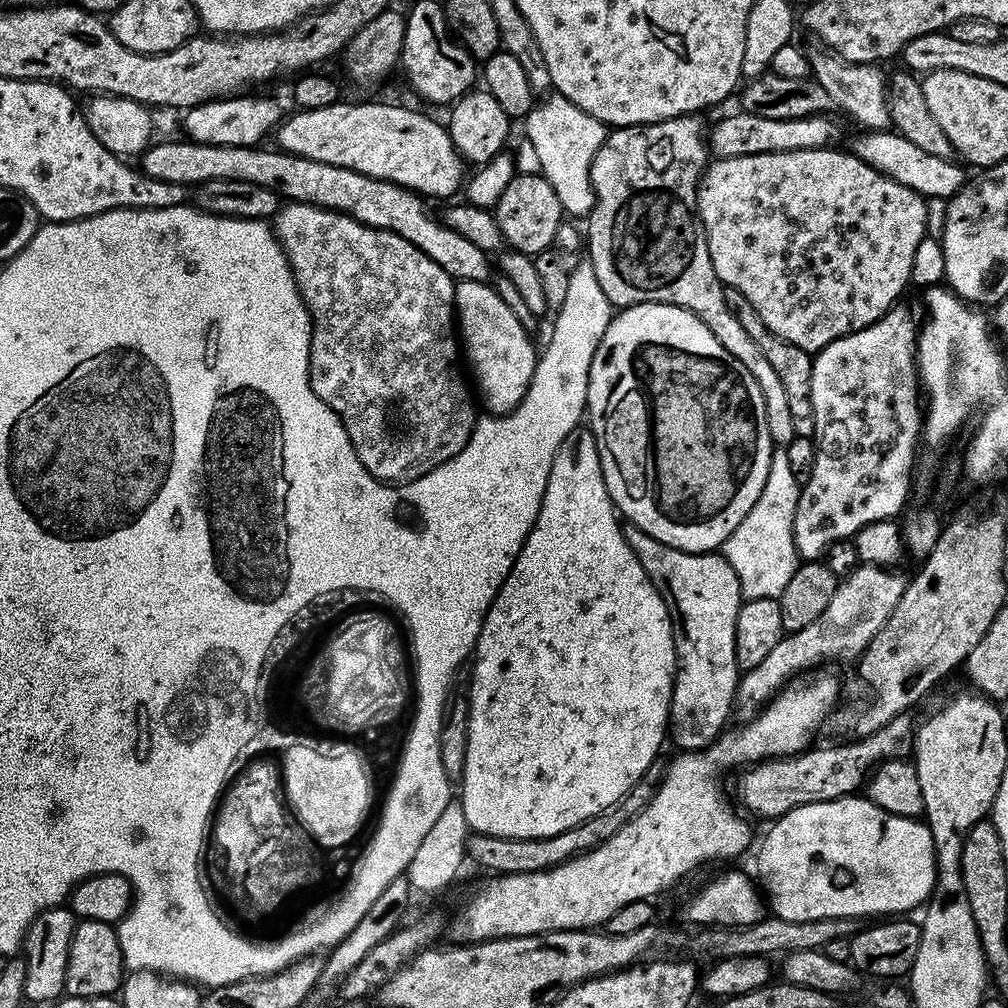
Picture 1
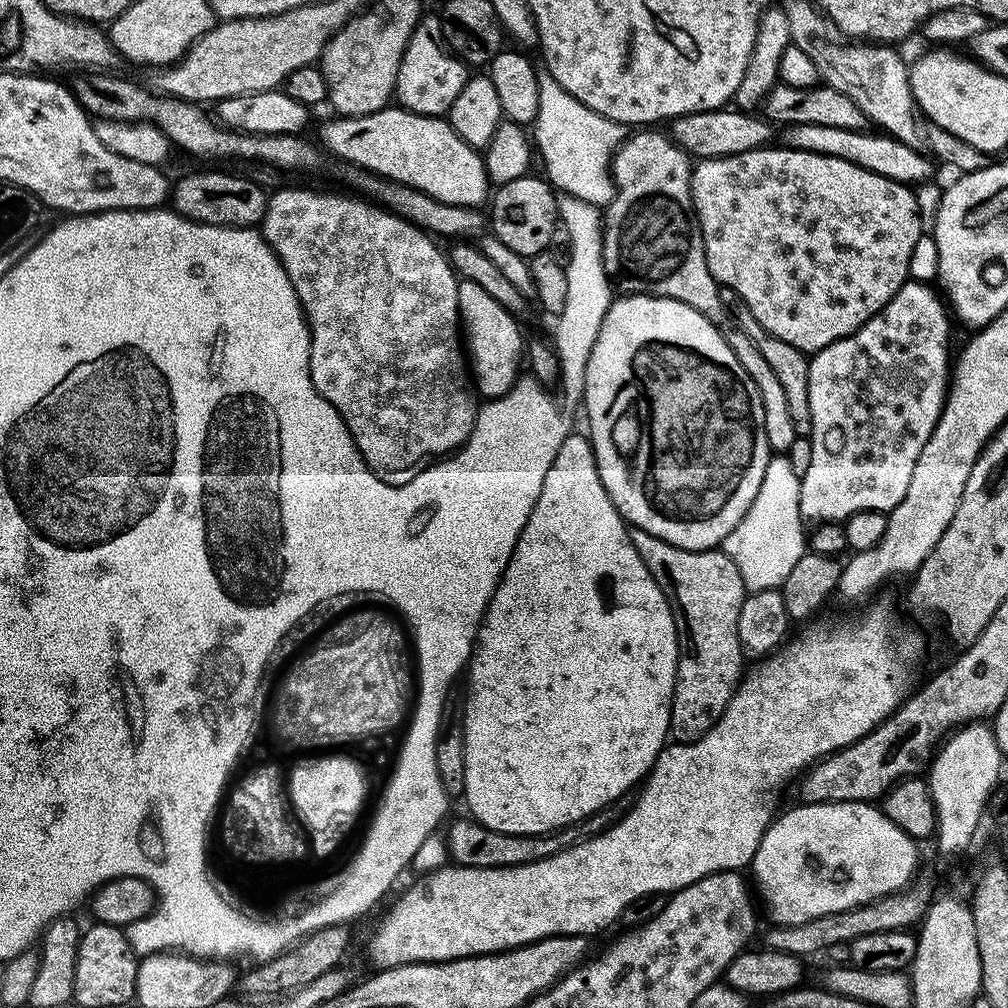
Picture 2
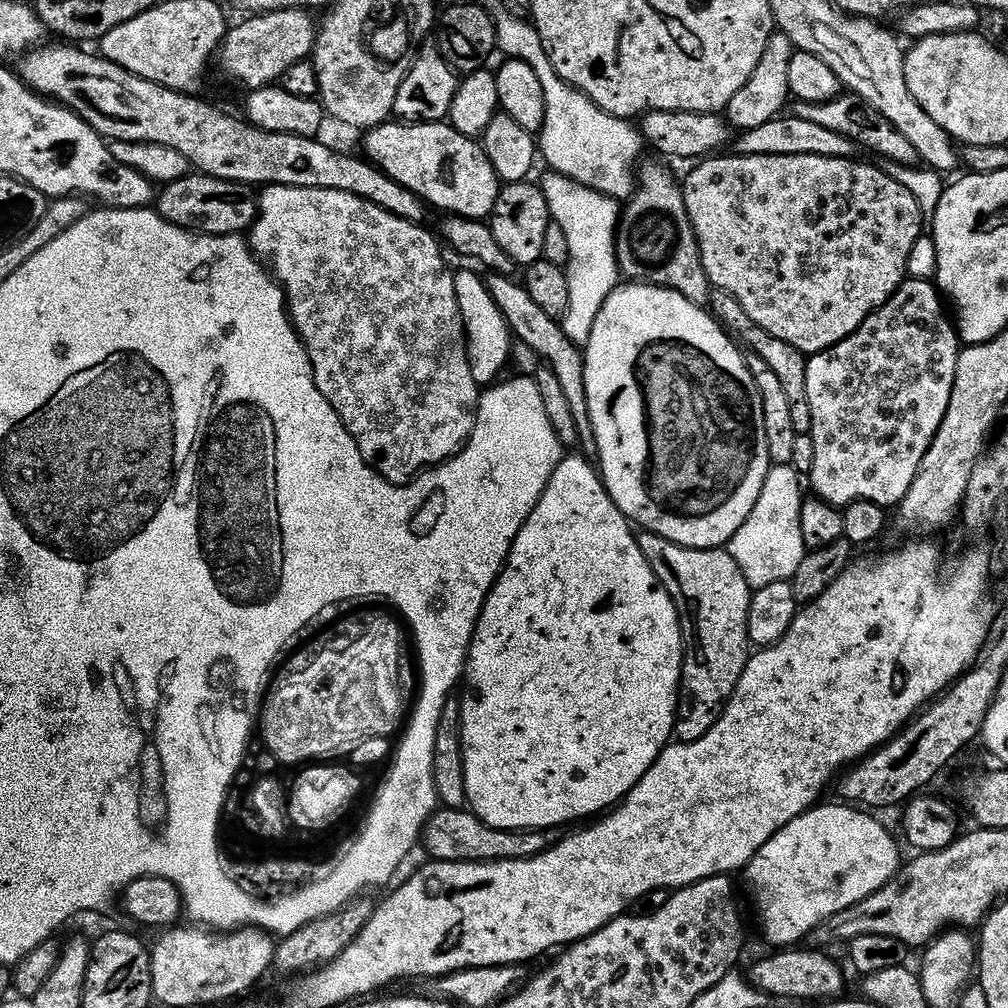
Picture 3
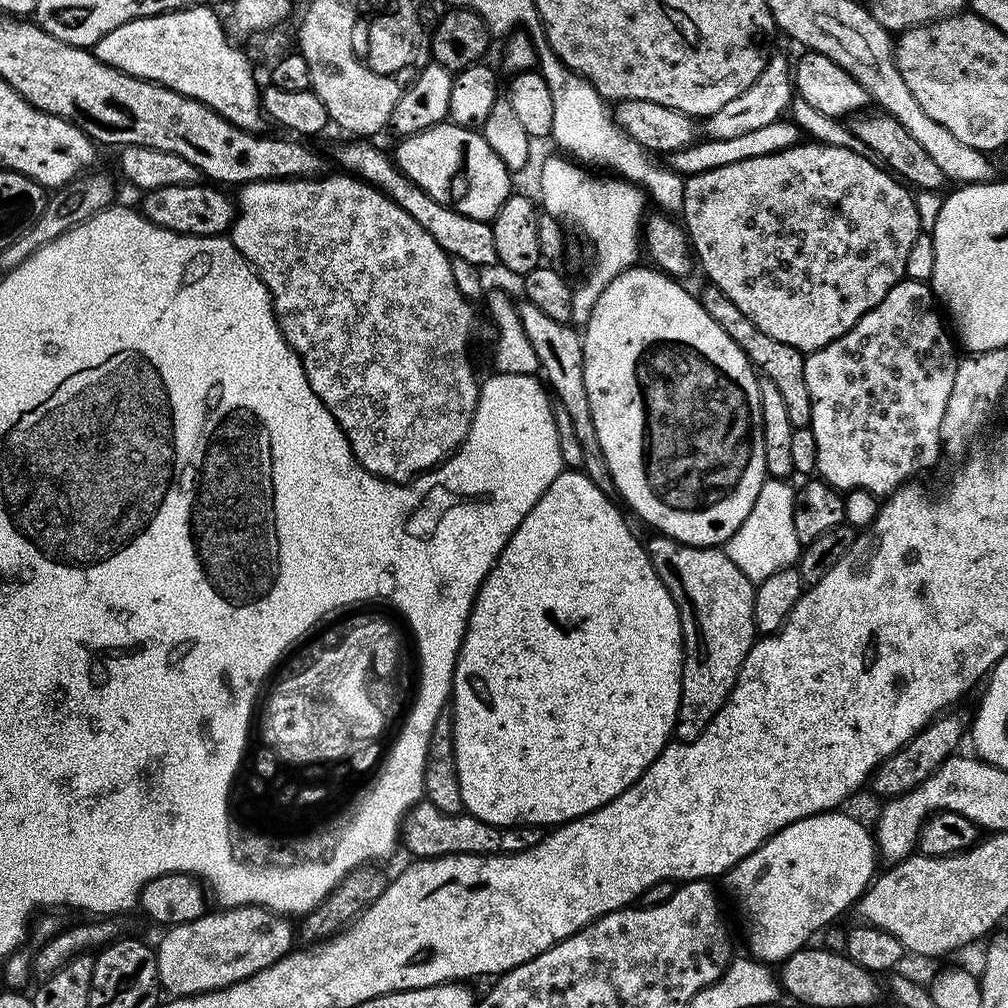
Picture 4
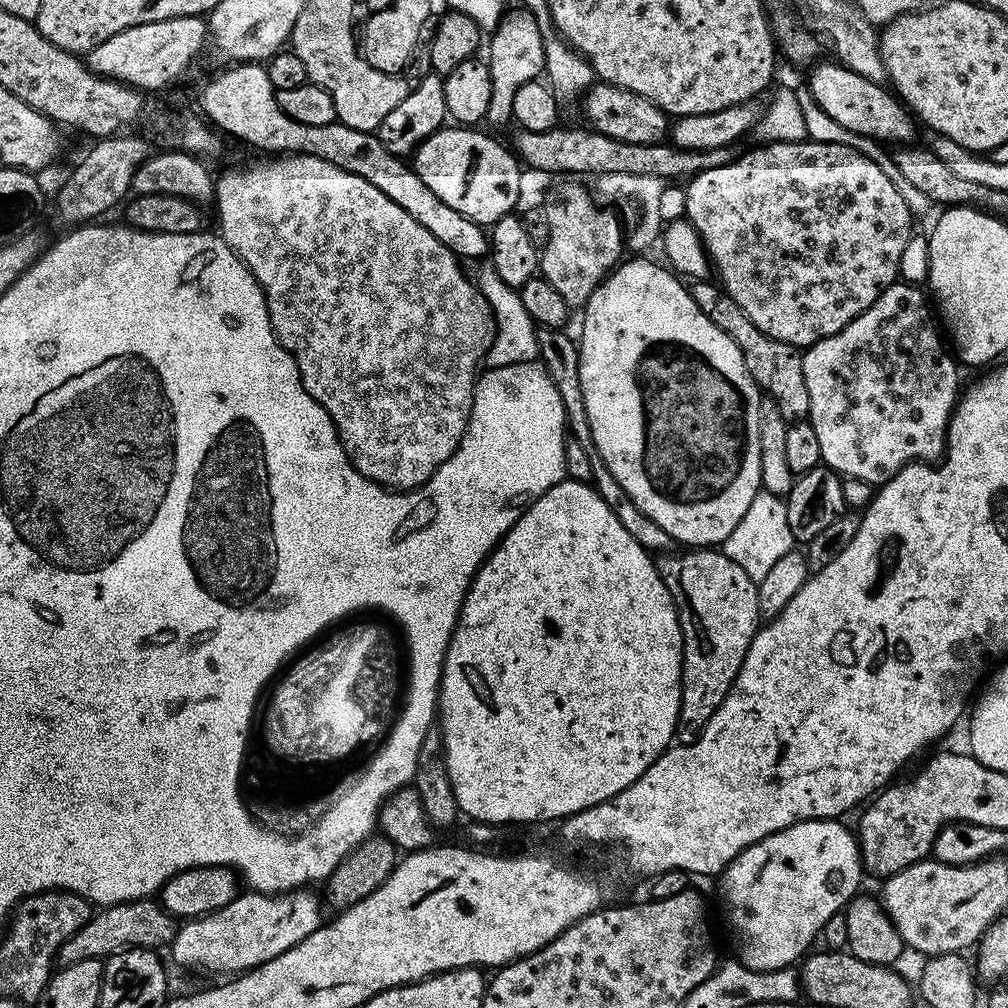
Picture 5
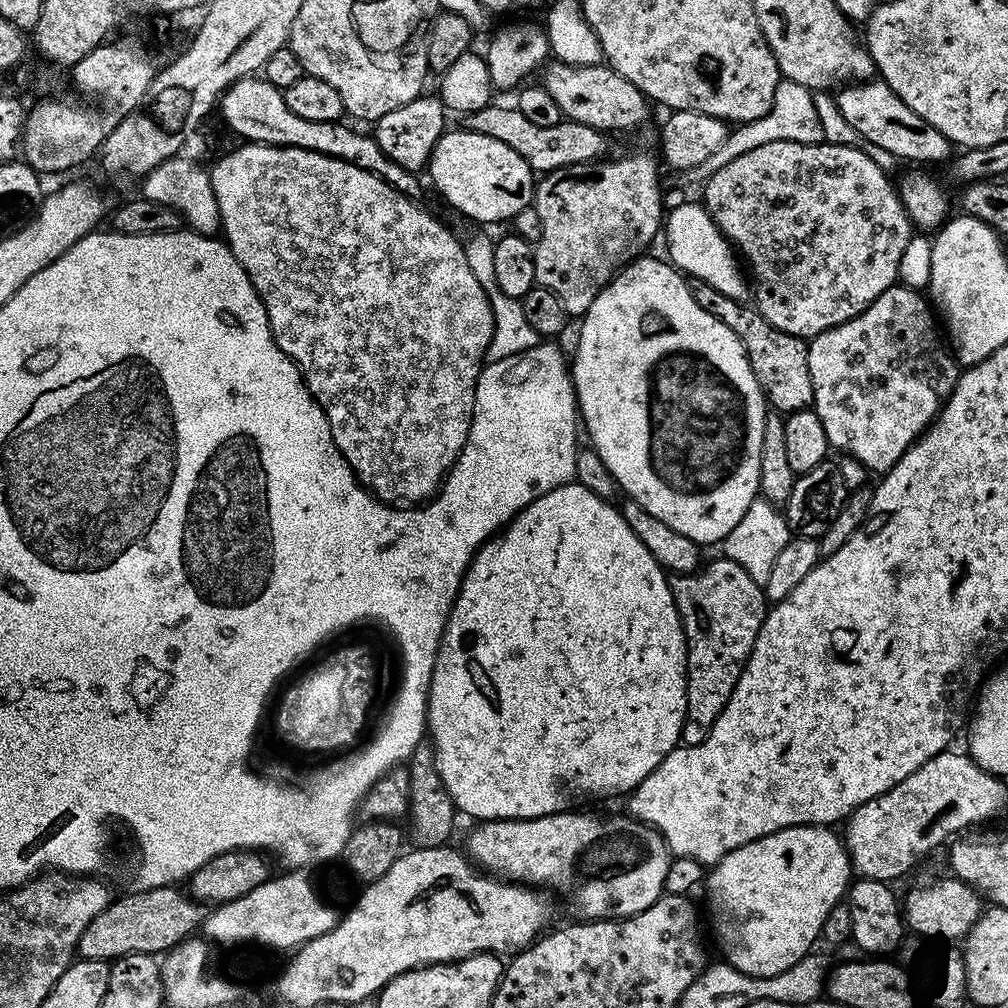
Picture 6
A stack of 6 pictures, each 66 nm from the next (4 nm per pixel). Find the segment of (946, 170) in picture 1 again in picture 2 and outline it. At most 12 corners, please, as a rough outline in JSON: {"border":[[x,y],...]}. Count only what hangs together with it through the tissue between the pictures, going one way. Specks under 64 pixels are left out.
{"border":[[790,124],[783,147],[842,158],[900,184],[933,179],[921,149],[876,130]]}

